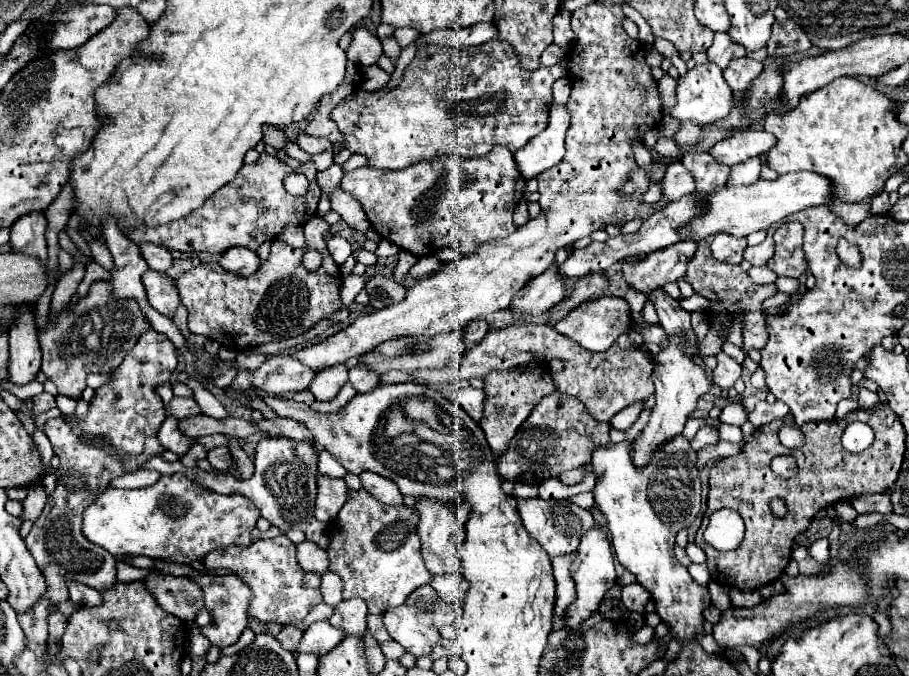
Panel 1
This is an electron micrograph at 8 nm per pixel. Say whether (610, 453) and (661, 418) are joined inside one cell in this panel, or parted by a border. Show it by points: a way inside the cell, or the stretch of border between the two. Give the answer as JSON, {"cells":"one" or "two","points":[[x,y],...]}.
{"cells":"two","points":[[635,440],[632,457],[634,463],[641,467],[648,464],[649,458],[656,447],[659,447],[664,441],[669,441],[673,436],[683,433]]}

